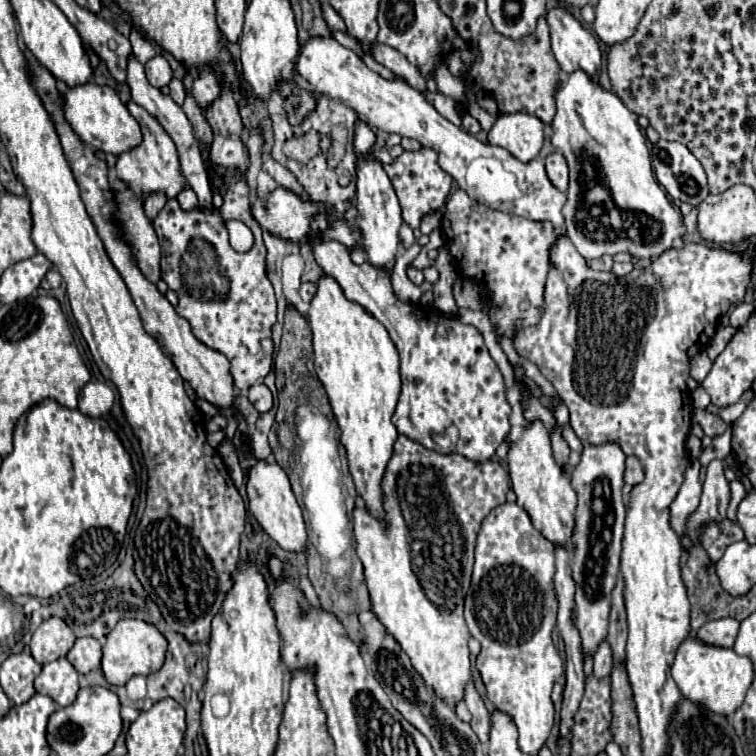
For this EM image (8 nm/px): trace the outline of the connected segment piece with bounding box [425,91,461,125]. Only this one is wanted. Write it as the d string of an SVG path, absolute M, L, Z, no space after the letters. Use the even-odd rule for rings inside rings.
M425 93L425 97L429 99L429 103L433 103L433 107L443 115L443 117L447 117L451 123L455 121L457 125L461 123L461 117L459 117L459 113L455 111L455 101L451 99L451 97L445 97L445 95L435 95L435 93Z

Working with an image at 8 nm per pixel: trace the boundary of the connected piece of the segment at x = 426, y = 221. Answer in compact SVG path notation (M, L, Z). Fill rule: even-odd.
M439 211L427 214L420 224L420 231L424 235L429 235L435 228L438 228L442 219Z

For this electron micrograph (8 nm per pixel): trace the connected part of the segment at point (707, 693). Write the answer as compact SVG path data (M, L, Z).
M689 635L679 645L671 671L685 699L703 703L707 709L721 715L729 715L737 711L737 707L743 703L743 697L753 681L753 665L747 657L737 655L733 649L701 643L695 635Z

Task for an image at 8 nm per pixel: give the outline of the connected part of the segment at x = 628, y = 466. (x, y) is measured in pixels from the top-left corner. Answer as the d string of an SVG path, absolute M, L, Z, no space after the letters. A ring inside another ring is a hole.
M627 457L627 461L625 461L625 481L627 483L641 483L643 481L643 467L635 457Z

